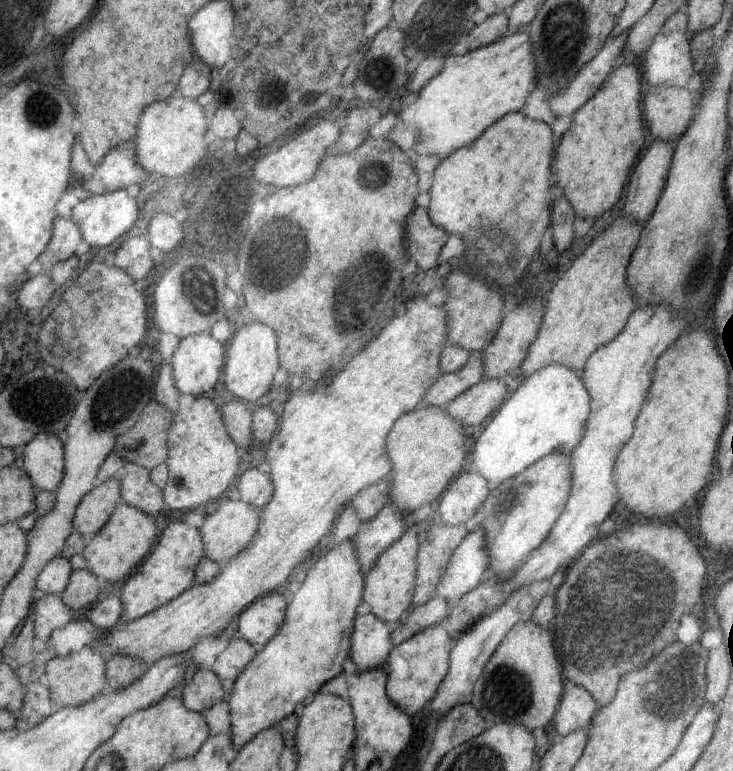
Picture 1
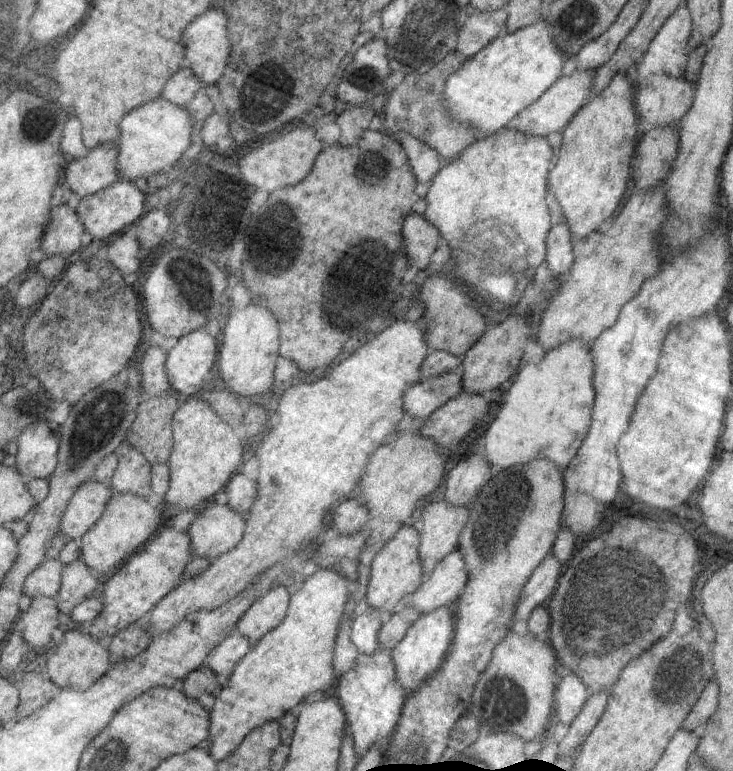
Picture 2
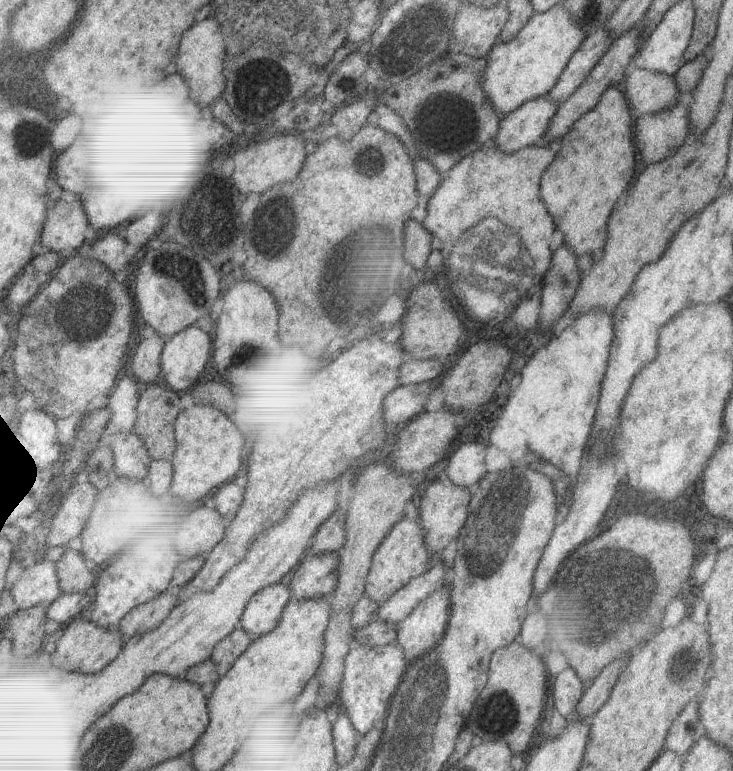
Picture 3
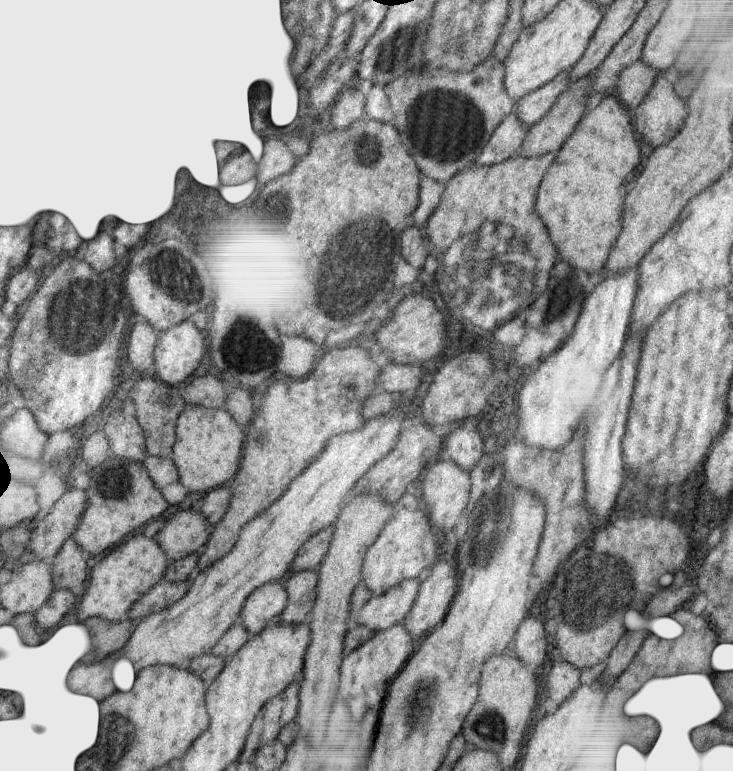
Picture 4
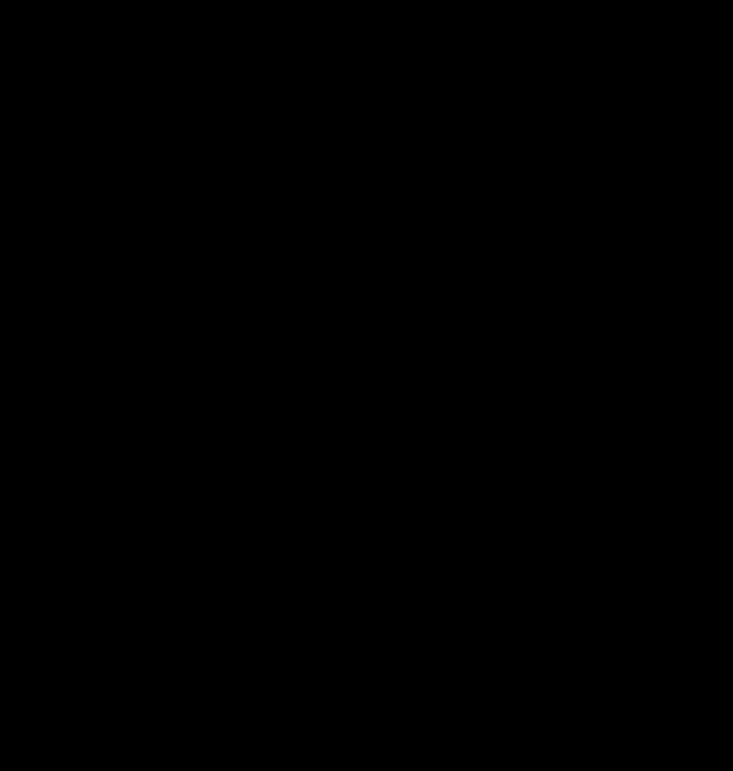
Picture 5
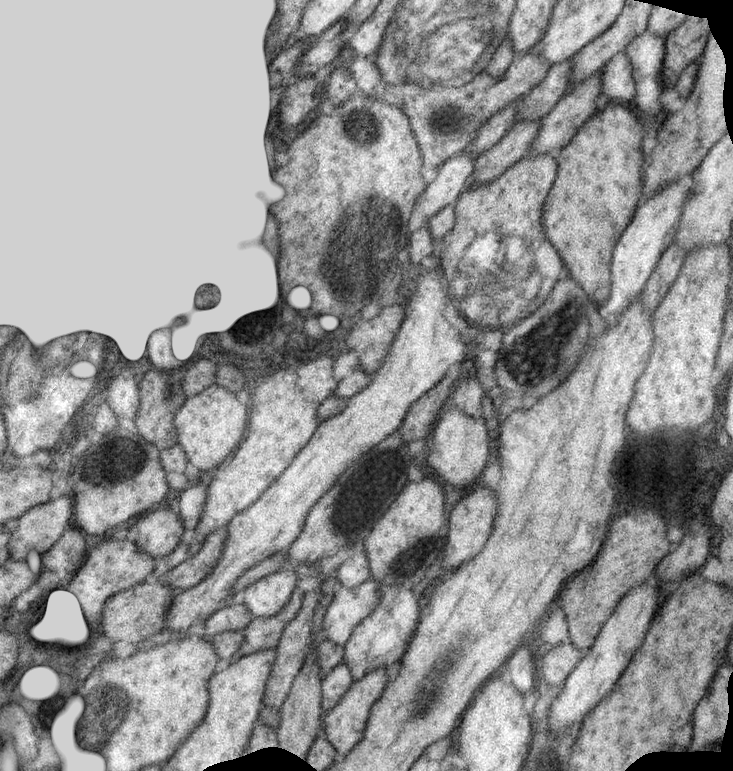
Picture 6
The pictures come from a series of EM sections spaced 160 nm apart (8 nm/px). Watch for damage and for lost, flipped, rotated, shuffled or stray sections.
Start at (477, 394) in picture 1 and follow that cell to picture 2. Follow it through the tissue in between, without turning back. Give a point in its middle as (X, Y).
(456, 420)

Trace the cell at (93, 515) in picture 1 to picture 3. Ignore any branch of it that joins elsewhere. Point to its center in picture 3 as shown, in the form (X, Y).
(73, 515)

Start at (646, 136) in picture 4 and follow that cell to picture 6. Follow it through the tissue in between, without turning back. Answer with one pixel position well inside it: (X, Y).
(646, 53)

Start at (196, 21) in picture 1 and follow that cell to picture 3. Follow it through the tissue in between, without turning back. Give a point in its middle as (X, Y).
(201, 62)

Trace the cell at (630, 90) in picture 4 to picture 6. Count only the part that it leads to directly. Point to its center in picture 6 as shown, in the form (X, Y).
(617, 84)

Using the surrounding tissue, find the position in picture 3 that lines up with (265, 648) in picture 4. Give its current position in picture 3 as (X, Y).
(265, 648)

